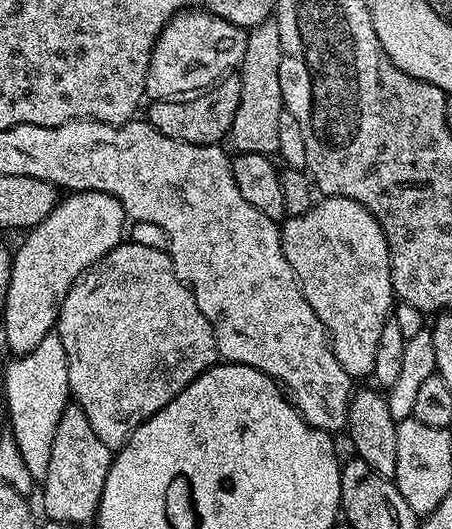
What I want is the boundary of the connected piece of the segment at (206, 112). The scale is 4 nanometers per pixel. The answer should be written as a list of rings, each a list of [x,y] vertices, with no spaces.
[[[238,74],[224,75],[218,83],[194,97],[176,97],[150,105],[151,108],[146,108],[146,122],[151,123],[153,129],[165,133],[165,137],[193,145],[219,145],[230,136],[233,117],[237,117],[237,105],[241,105],[241,81]]]

